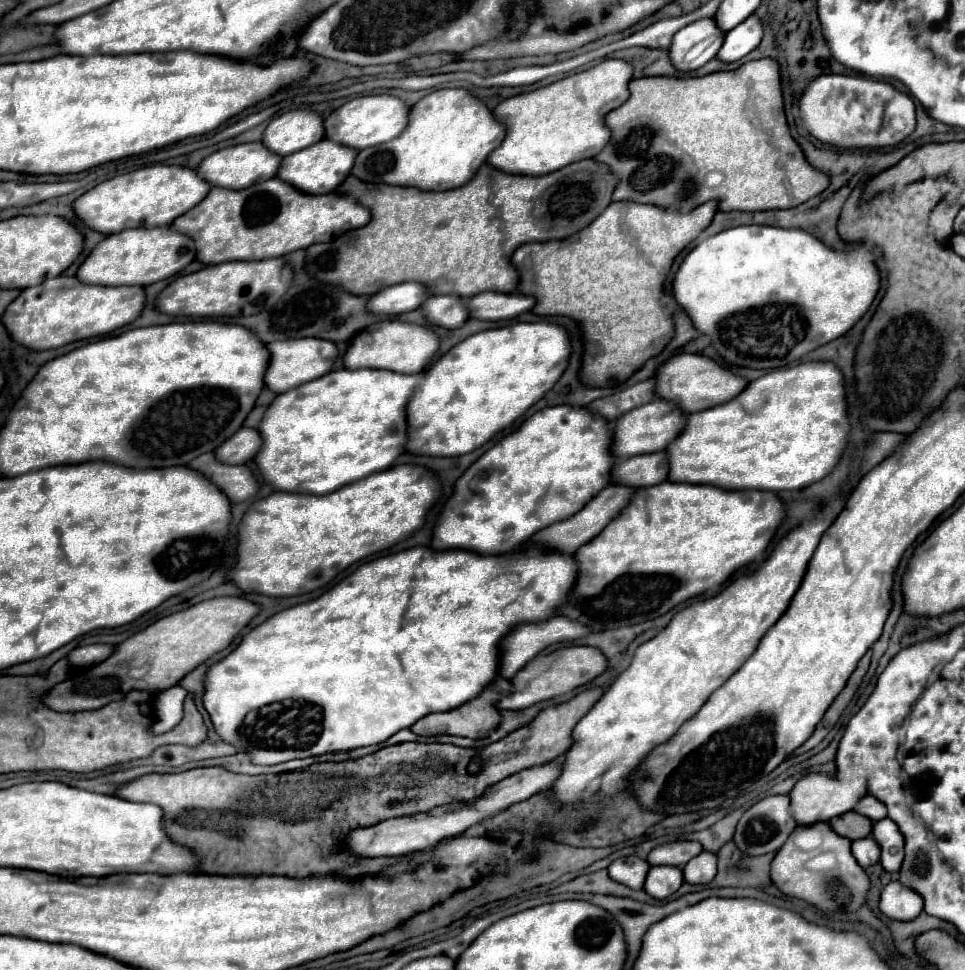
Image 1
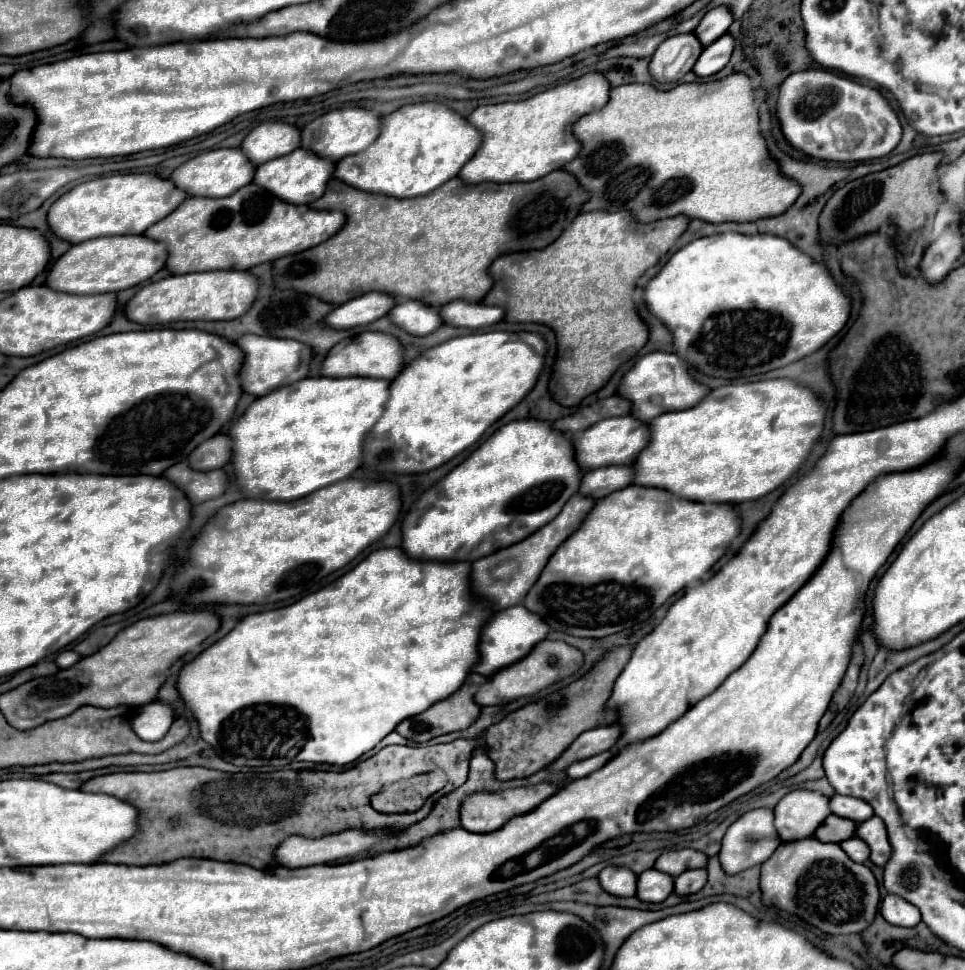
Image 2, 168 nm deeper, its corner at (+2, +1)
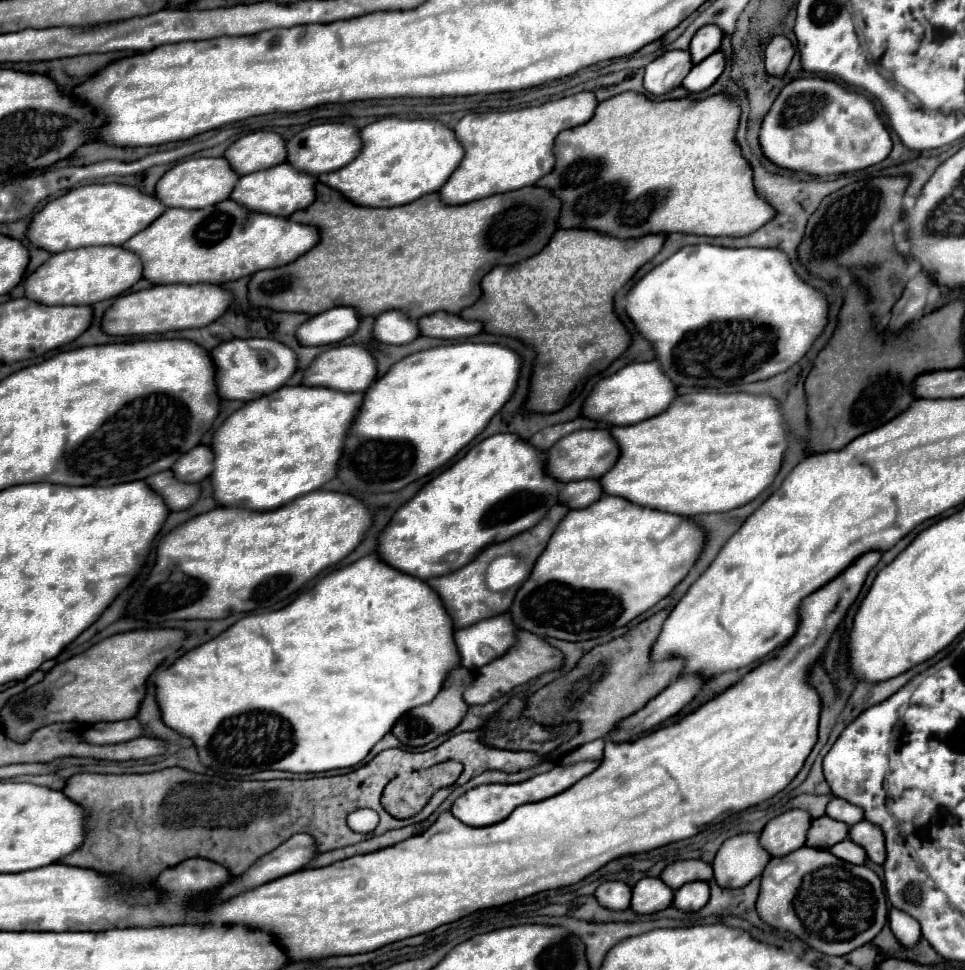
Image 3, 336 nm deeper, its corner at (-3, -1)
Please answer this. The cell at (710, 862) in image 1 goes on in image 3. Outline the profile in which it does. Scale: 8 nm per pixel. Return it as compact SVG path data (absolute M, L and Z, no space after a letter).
M700 880L688 882L674 892L674 906L684 912L700 910L708 902L708 896L710 896L708 882L700 882Z

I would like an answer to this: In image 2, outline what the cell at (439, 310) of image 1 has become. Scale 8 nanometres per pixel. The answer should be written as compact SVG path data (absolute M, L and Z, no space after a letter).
M417 300L397 302L389 310L387 316L395 326L399 326L401 330L405 330L407 334L413 334L413 336L431 334L433 330L437 330L443 324L441 316L439 316L439 308L427 306Z

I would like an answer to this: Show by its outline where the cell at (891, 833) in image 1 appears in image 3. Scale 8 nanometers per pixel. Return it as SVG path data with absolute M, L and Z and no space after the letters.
M868 820L858 822L856 826L850 828L850 840L860 844L874 864L884 864L886 844L884 844L884 834L876 824L870 824Z

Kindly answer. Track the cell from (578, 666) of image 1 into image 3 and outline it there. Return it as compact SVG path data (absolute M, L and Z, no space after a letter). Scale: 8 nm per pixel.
M518 632L518 642L516 642L516 648L512 648L512 652L504 654L500 660L494 660L492 664L484 666L478 670L478 676L474 680L474 684L464 692L464 700L474 706L474 704L488 704L492 702L494 698L500 698L504 694L508 694L512 688L516 686L522 686L550 670L556 670L558 664L562 664L564 660L564 654L550 646L548 642L544 642L540 636L532 636L532 632Z

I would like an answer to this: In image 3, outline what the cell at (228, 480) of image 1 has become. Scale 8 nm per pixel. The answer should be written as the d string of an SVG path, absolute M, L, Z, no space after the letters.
M172 470L158 472L156 476L148 476L146 482L166 500L166 504L172 512L190 508L192 504L196 504L196 500L200 498L200 492L202 492L200 484L188 484L188 482L176 480Z

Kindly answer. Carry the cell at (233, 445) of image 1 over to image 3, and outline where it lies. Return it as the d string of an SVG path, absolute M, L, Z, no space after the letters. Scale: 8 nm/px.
M196 446L192 448L192 452L186 452L184 456L180 456L180 460L172 466L174 474L178 480L186 480L186 482L202 482L210 476L214 468L214 452L210 446Z

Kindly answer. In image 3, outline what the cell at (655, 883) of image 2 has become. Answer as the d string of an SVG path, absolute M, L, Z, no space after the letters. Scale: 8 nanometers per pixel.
M642 878L632 888L632 910L638 914L652 914L664 910L672 904L672 888L668 888L660 878Z

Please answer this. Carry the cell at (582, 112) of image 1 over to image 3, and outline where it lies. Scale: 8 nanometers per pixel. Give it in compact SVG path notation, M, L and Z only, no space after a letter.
M578 92L540 106L508 110L508 112L474 112L466 114L454 128L466 154L448 182L440 188L442 200L464 204L468 200L486 198L498 192L512 192L534 186L542 176L554 170L554 140L566 130L588 122L598 102L594 92Z

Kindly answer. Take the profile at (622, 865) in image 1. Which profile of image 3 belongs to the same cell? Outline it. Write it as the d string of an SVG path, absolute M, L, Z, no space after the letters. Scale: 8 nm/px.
M602 882L594 896L600 900L600 904L604 904L606 908L612 910L624 910L630 906L630 898L632 898L632 890L624 884L624 882Z

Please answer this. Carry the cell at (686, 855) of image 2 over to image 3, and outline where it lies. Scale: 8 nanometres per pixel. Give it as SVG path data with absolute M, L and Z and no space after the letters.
M678 860L678 862L672 862L668 864L660 878L672 888L680 888L682 884L686 882L694 882L694 880L712 880L714 876L714 870L712 870L712 864L704 862L704 860Z

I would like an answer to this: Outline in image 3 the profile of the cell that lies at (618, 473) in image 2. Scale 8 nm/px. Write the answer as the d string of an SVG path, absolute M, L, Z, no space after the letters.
M578 480L572 484L564 484L560 490L560 502L568 504L570 508L586 508L600 500L604 494L602 484L598 480Z

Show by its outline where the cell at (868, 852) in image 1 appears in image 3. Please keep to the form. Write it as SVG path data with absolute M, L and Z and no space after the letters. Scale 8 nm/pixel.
M850 838L842 840L840 844L834 844L830 850L834 852L834 856L840 856L842 860L848 860L850 864L864 864L866 862L864 848L858 846L856 842L852 842Z

